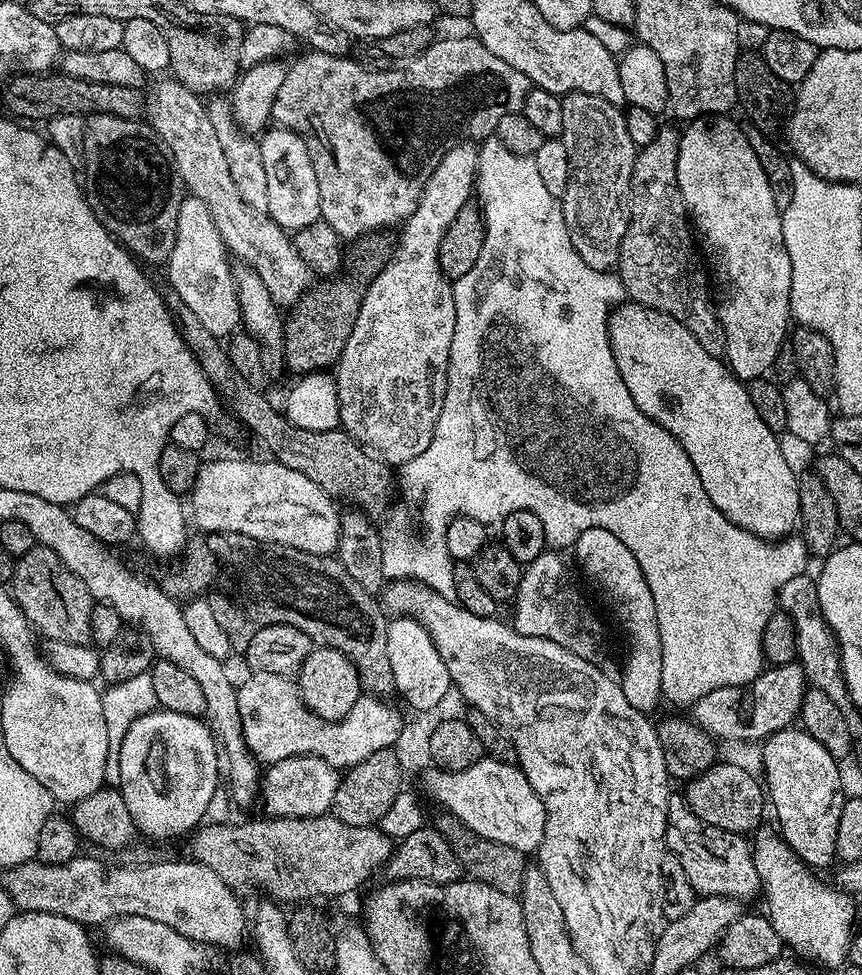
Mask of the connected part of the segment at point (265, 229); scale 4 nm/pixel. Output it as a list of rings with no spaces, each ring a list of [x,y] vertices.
[[[175,78],[167,79],[153,86],[152,113],[146,116],[146,120],[164,139],[164,145],[176,164],[176,172],[184,179],[185,189],[206,202],[222,234],[224,247],[237,261],[240,259],[241,265],[252,268],[254,274],[262,278],[266,290],[270,290],[270,298],[274,298],[284,310],[288,310],[291,304],[292,307],[299,305],[314,276],[308,263],[298,254],[293,237],[279,228],[271,216],[254,213],[246,202],[242,202],[238,186],[234,186],[234,178],[230,178],[230,166],[226,166],[226,154],[218,143],[218,134],[214,134],[214,126],[210,126],[205,101]]]

